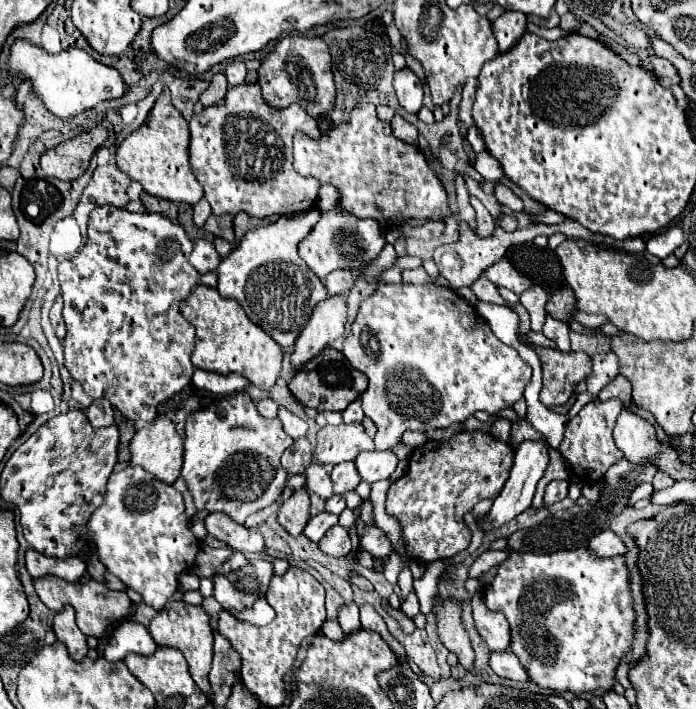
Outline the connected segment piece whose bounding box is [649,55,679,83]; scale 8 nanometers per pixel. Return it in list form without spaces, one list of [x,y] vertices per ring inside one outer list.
[[[651,55],[649,61],[651,61],[651,65],[653,65],[653,71],[655,71],[661,79],[669,79],[671,83],[679,83],[679,75],[677,75],[675,67],[673,67],[669,61],[665,61],[665,59],[657,57],[657,55]]]

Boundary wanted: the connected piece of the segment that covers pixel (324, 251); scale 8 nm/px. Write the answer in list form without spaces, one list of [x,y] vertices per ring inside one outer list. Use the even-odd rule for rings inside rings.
[[[335,207],[325,211],[315,231],[311,231],[307,239],[303,239],[303,243],[299,245],[299,257],[319,279],[325,279],[325,275],[337,267],[349,267],[357,271],[363,263],[373,261],[383,249],[383,245],[385,235],[377,227],[375,219],[353,219],[353,215],[345,215]]]

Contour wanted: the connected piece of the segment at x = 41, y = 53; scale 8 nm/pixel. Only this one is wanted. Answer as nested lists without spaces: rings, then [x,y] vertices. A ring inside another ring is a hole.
[[[17,39],[11,47],[7,69],[17,79],[29,81],[33,93],[43,101],[45,109],[57,119],[71,119],[101,101],[123,97],[125,81],[115,67],[95,61],[87,51],[79,47],[63,49],[61,53],[47,53],[43,47],[35,47],[27,39]]]

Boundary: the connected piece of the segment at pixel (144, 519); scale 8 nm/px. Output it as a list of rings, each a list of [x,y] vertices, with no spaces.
[[[127,467],[119,473],[111,473],[105,503],[93,513],[89,521],[89,537],[95,541],[99,561],[107,567],[107,571],[135,589],[143,601],[155,609],[163,609],[167,599],[177,591],[177,577],[193,567],[195,555],[201,549],[199,539],[195,539],[189,529],[183,495],[171,485],[159,481],[155,475],[149,475],[143,467]]]

